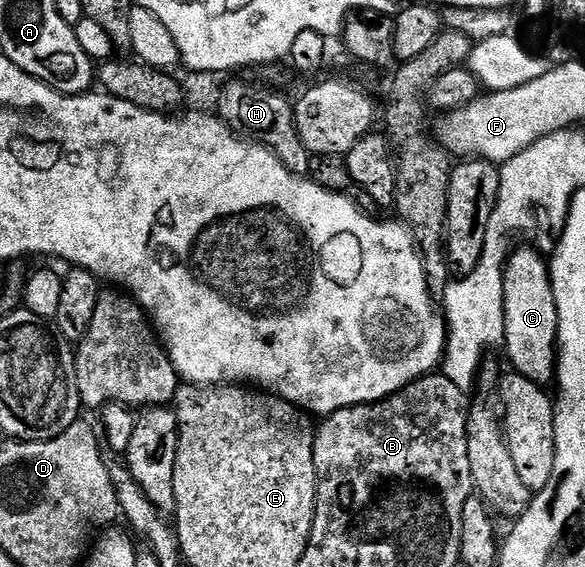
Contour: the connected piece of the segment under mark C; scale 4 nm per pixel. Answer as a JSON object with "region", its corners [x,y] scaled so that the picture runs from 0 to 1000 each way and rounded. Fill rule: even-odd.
{"region":[[[891,434],[867,453],[862,469],[862,603],[858,619],[868,626],[874,654],[906,667],[925,681],[949,672],[954,663],[954,540],[944,510],[940,466],[923,444],[908,434]]]}

